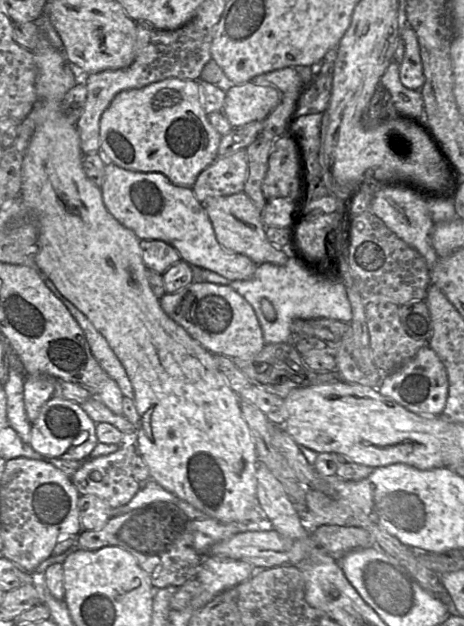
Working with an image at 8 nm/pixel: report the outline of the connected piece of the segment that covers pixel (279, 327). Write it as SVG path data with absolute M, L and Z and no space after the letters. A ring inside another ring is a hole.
M290 257L284 265L259 264L253 277L248 280L229 280L210 270L197 266L191 267L193 282L228 285L251 304L260 322L265 344L293 343L291 324L298 318L330 318L349 323L353 317L344 284L339 279L322 279L310 275L294 257ZM264 298L275 310L274 320L266 318L261 310L261 302Z

